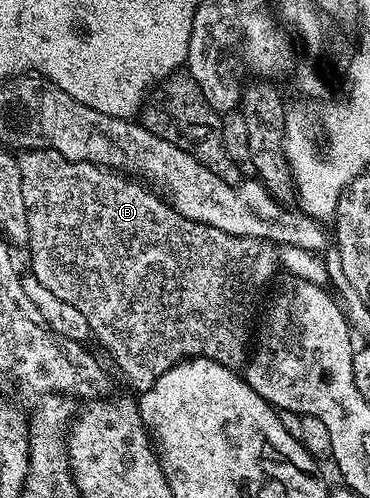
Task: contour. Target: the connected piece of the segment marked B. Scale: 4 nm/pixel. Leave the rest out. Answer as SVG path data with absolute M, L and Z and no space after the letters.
M28 150L18 158L18 167L20 168L20 184L22 185L22 195L24 196L24 208L26 209L26 219L28 220L28 247L30 246L30 266L29 273L36 276L36 280L40 280L40 284L44 284L44 288L48 288L48 292L52 292L52 296L60 296L60 300L64 300L64 304L72 304L72 308L76 308L76 312L81 312L84 320L88 320L90 325L90 333L98 342L114 357L114 362L120 369L126 373L126 378L135 386L135 391L141 392L152 388L152 384L156 384L156 380L160 380L160 376L164 376L164 372L168 372L168 368L177 366L179 362L185 362L188 358L207 358L213 362L219 362L222 366L231 368L245 367L248 361L248 351L252 346L252 334L250 338L250 329L252 331L256 326L256 319L259 317L260 308L258 310L258 297L262 294L262 289L269 284L274 278L274 273L280 270L279 251L276 249L275 243L265 242L262 238L249 238L248 236L232 236L228 232L220 232L220 228L212 228L205 226L203 222L193 222L188 218L182 217L177 210L170 204L169 201L161 193L155 192L149 185L143 184L141 181L135 180L133 177L127 176L125 173L111 170L104 166L93 166L90 162L73 162L64 156L60 156L60 152L55 150Z

